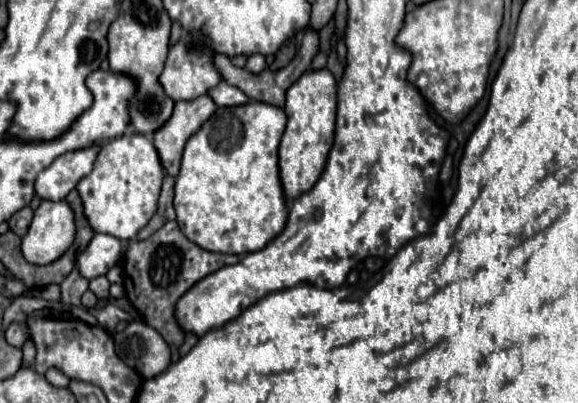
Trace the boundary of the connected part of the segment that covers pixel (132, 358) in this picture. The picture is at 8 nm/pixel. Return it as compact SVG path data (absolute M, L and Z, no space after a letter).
M131 321L121 333L113 335L113 341L117 357L149 379L169 367L169 345L143 321Z

